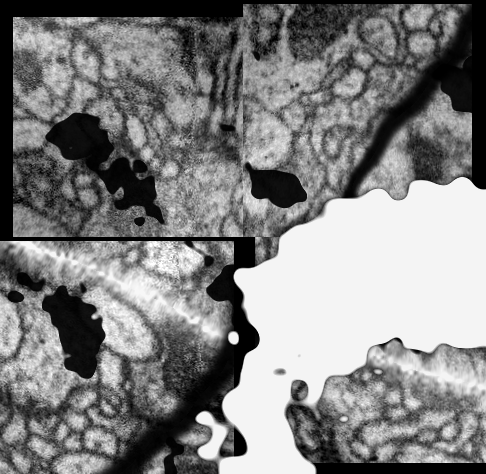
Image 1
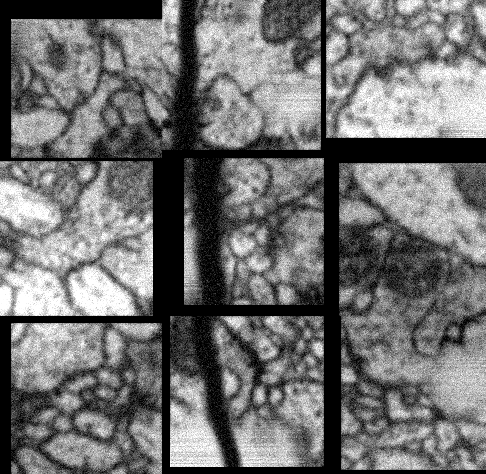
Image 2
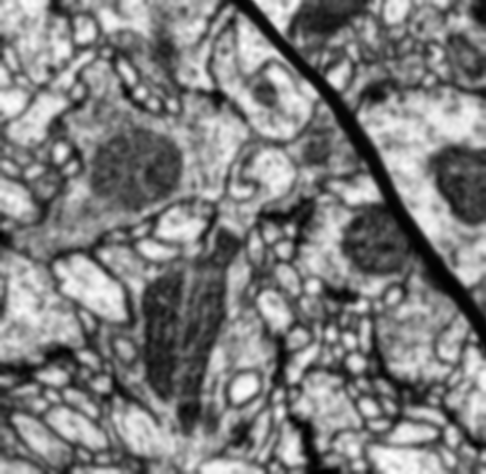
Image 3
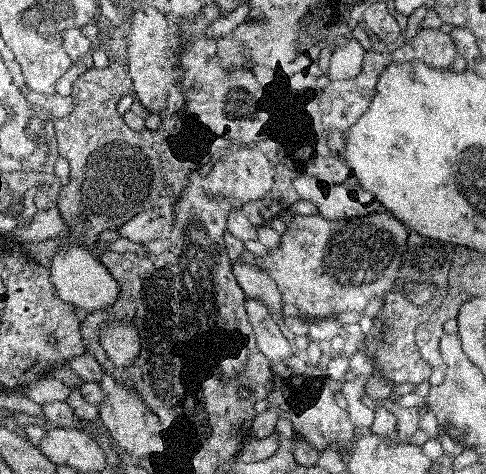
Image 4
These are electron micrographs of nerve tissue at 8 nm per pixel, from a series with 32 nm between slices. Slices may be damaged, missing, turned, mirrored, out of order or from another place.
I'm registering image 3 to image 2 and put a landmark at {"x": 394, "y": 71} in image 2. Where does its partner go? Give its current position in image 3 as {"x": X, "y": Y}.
{"x": 385, "y": 102}

